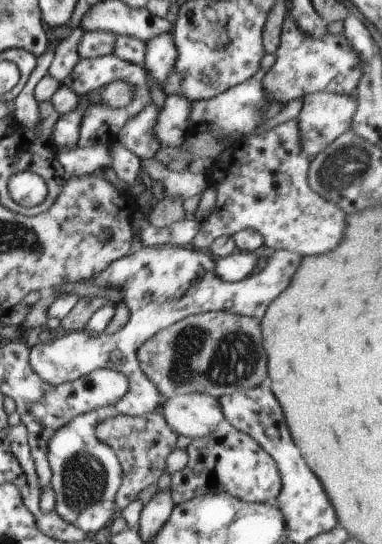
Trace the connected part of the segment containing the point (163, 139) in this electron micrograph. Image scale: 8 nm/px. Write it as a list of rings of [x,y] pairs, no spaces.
[[[166,96],[162,108],[157,110],[157,118],[151,133],[159,145],[178,147],[185,137],[185,121],[189,112],[189,102],[182,96]]]

